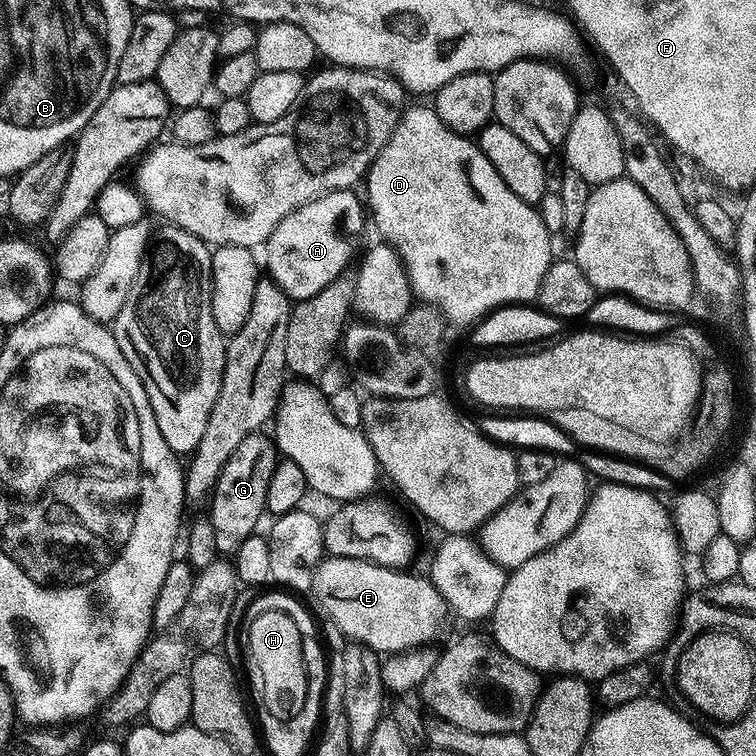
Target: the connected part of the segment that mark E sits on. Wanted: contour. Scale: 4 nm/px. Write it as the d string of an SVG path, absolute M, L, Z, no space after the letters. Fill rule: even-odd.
M325 555L324 559L312 569L310 592L311 595L316 595L321 613L334 618L334 622L338 622L338 626L344 631L345 637L364 643L381 654L399 654L427 643L426 640L435 634L440 619L443 618L444 612L446 613L444 599L432 585L431 579L419 580L410 573L408 570L381 568L369 560Z

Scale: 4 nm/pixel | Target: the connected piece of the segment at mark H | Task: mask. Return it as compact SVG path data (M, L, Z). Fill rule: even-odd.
M268 613L259 615L246 629L248 635L248 680L252 683L252 692L260 699L261 709L264 712L274 714L274 718L279 720L291 720L306 706L306 690L308 689L308 679L306 678L306 666L304 665L304 654L306 645L298 634L298 626L294 626L294 621L290 614Z

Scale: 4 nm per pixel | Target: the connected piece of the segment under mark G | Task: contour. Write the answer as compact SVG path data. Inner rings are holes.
M263 431L251 432L242 438L238 450L230 454L226 466L215 488L210 493L212 500L212 525L216 531L216 551L220 554L235 553L257 531L256 523L266 512L266 494L270 490L270 478L278 463L278 449L271 435L263 436Z

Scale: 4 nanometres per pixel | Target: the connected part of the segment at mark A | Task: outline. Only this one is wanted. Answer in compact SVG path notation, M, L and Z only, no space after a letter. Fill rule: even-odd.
M352 190L326 192L315 200L298 206L270 234L270 238L263 245L263 263L266 265L267 275L295 302L305 300L318 290L330 286L338 274L353 263L352 239L359 234L366 224L366 214L360 210L362 200L356 197Z

